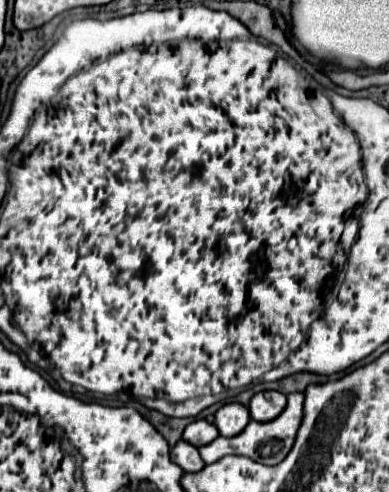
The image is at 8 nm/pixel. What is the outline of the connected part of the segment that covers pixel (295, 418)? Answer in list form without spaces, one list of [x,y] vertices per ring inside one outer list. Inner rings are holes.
[[[293,393],[293,395],[287,395],[287,407],[285,411],[273,419],[273,421],[267,421],[267,423],[259,423],[259,421],[249,421],[249,425],[235,437],[217,437],[217,441],[209,443],[209,445],[203,445],[203,449],[199,449],[201,453],[201,459],[209,465],[209,463],[215,463],[219,461],[221,457],[227,457],[227,455],[245,455],[261,465],[277,465],[281,463],[287,453],[291,451],[293,443],[295,443],[295,435],[297,435],[297,429],[301,425],[301,419],[303,419],[303,401],[305,401],[305,395],[303,393]]]

